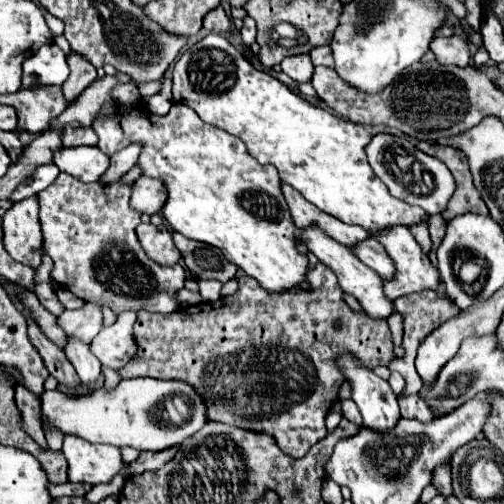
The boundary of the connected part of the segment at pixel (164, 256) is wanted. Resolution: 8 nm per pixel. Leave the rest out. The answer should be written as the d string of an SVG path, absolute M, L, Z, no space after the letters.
M140 223L138 229L138 239L146 251L146 255L160 263L160 265L174 265L180 261L180 251L176 249L174 241L172 241L172 233L168 231L166 225L152 225L152 223Z

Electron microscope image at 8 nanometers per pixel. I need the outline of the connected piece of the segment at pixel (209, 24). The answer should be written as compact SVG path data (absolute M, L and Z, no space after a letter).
M218 5L214 11L210 11L204 17L204 29L212 31L212 33L230 33L234 27L232 27L232 23L230 23L224 7Z

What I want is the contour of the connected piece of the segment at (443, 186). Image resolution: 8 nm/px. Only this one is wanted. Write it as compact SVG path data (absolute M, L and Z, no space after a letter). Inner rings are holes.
M384 133L372 137L372 143L368 145L366 153L368 153L370 167L374 169L376 177L388 187L390 195L394 195L396 199L402 199L402 201L406 201L410 205L422 207L430 215L442 213L446 209L446 205L448 205L448 201L450 201L450 197L452 197L454 189L456 189L456 183L454 183L454 177L452 177L450 169L442 161L418 151L408 139L394 137L394 135L384 135ZM416 165L420 165L420 171L414 171ZM424 173L430 175L434 187L426 185L426 181L422 177Z

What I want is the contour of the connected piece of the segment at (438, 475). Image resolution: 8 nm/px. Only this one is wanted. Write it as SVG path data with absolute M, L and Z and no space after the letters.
M450 461L438 465L432 471L432 485L438 489L438 495L442 497L450 497L452 493L452 473L450 473Z

